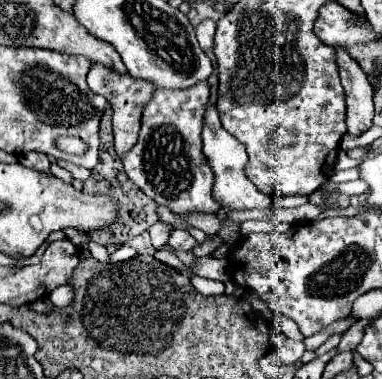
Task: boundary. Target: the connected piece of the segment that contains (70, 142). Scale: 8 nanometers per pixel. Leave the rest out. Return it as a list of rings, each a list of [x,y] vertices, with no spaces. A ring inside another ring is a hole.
[[[64,136],[64,138],[58,138],[58,146],[66,152],[72,152],[72,154],[82,154],[84,152],[84,142],[80,138],[74,138],[74,136]]]

